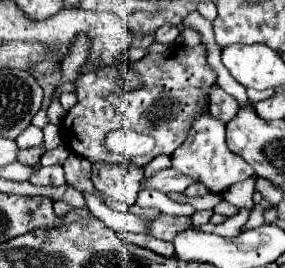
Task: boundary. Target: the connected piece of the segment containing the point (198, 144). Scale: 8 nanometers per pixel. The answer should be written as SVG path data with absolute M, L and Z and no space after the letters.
M204 110L202 116L196 118L194 128L188 134L188 140L172 154L172 168L192 176L196 182L206 184L216 194L222 194L232 184L250 178L254 174L254 168L250 168L250 164L242 160L238 154L228 150L224 134L226 126L220 120L216 120L208 110Z

